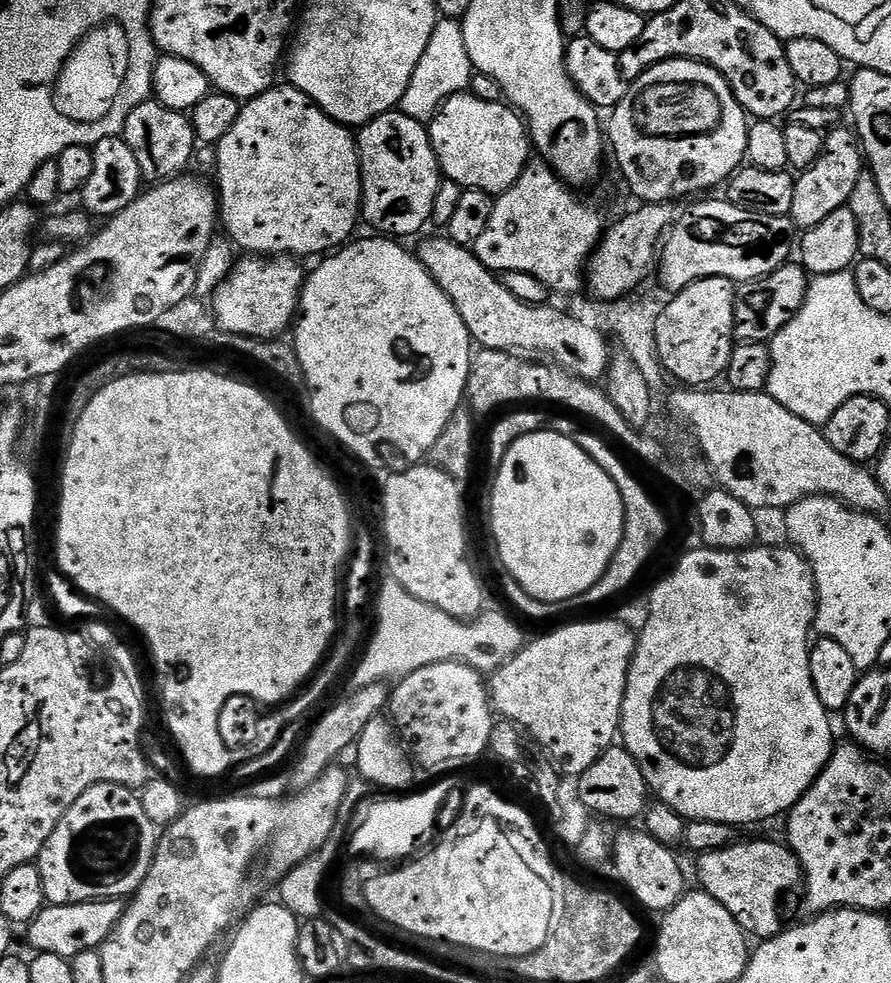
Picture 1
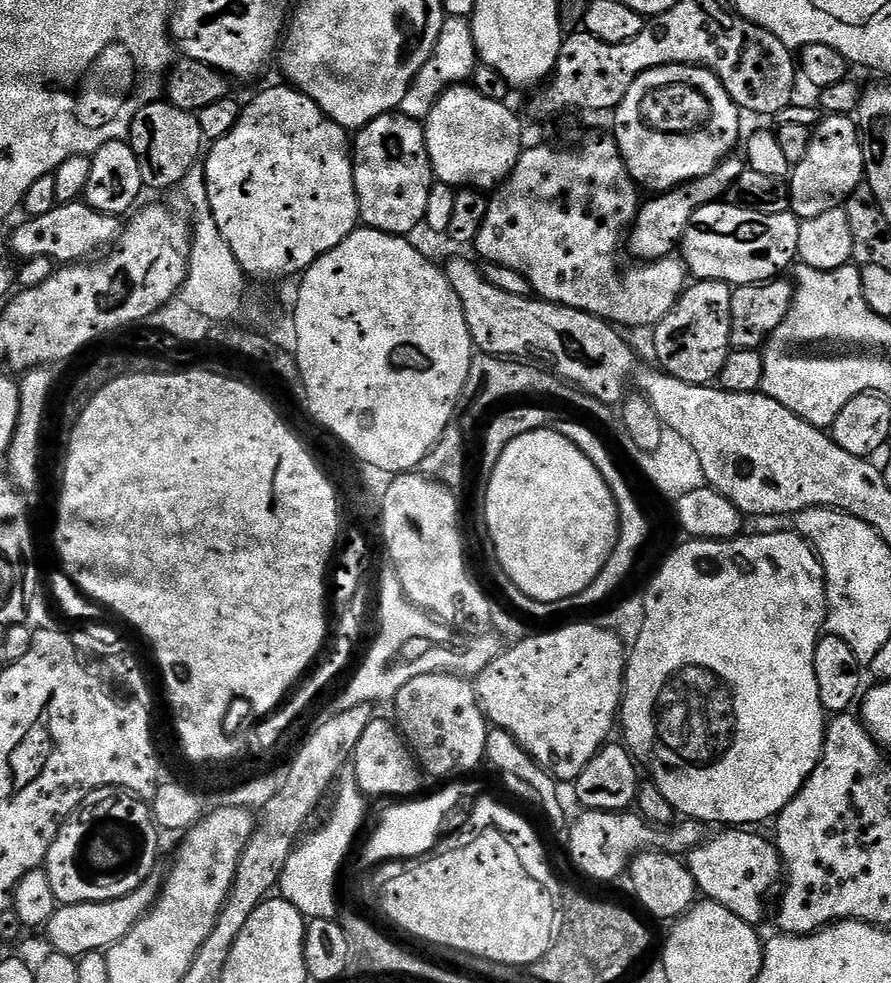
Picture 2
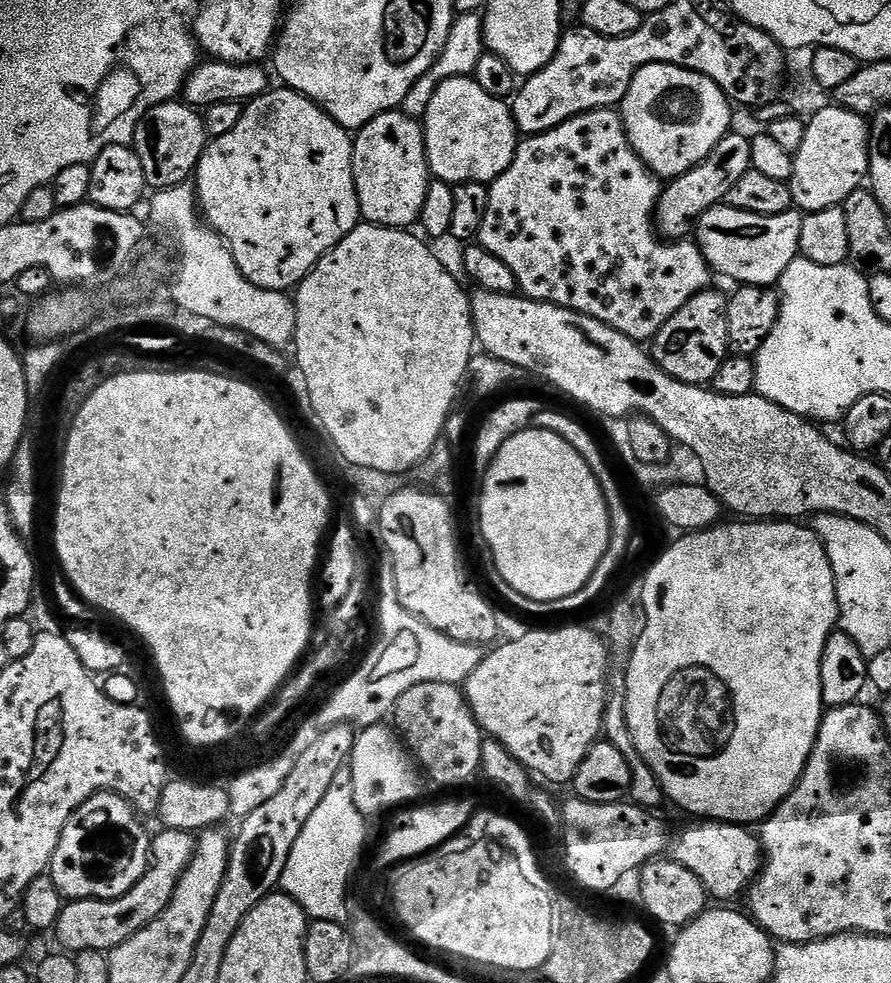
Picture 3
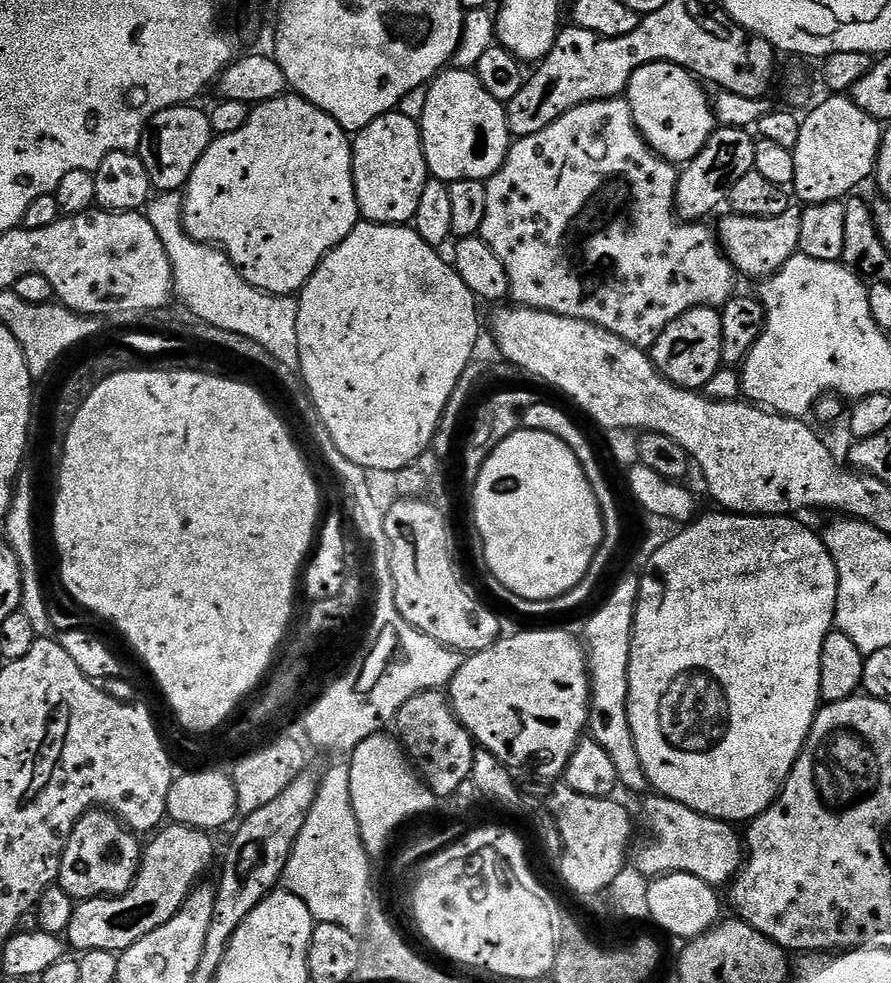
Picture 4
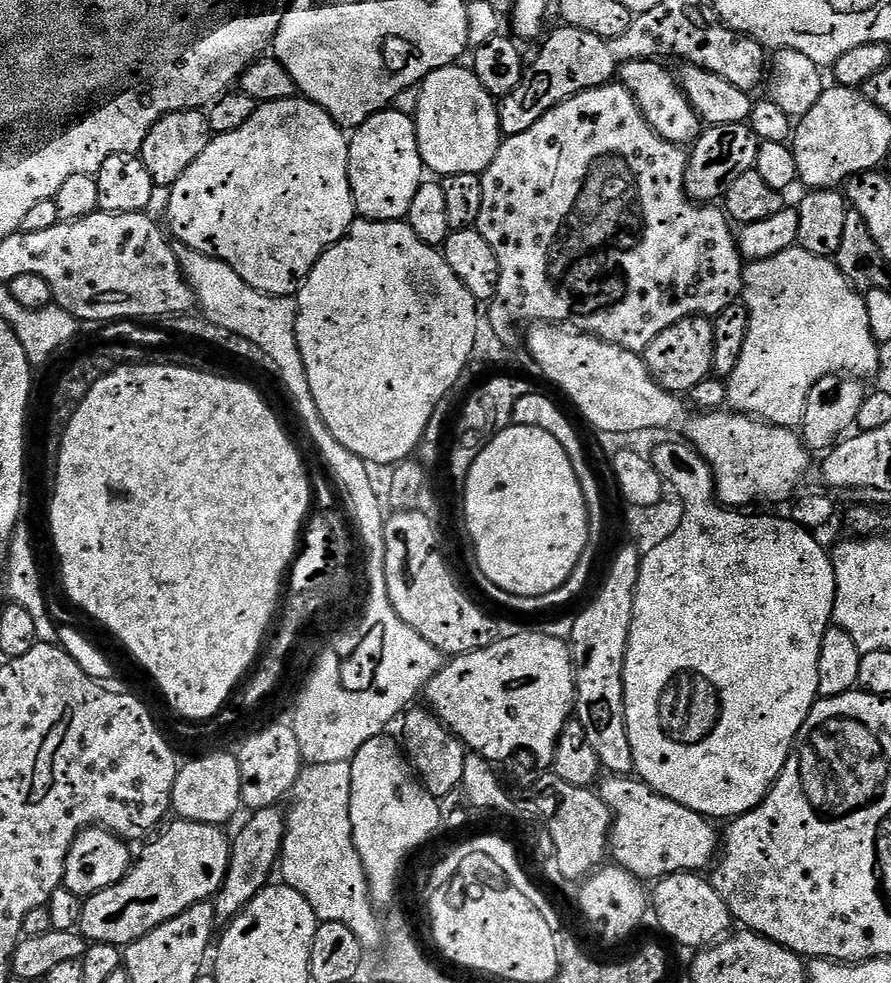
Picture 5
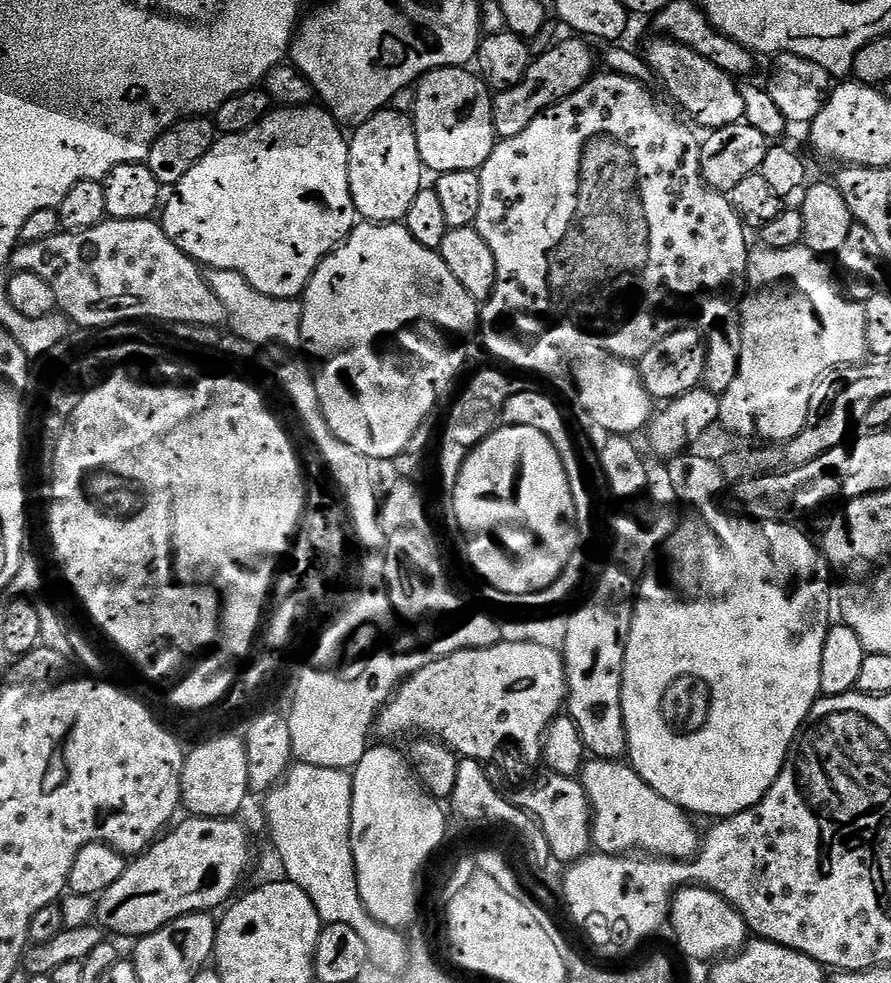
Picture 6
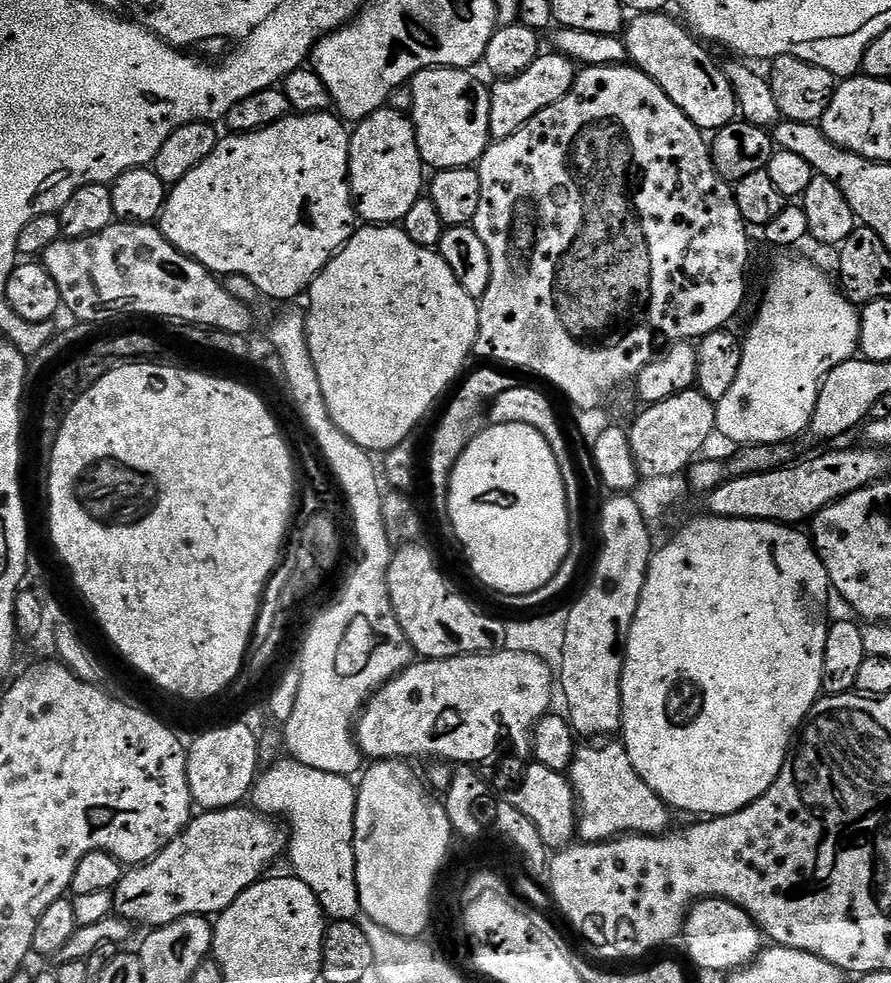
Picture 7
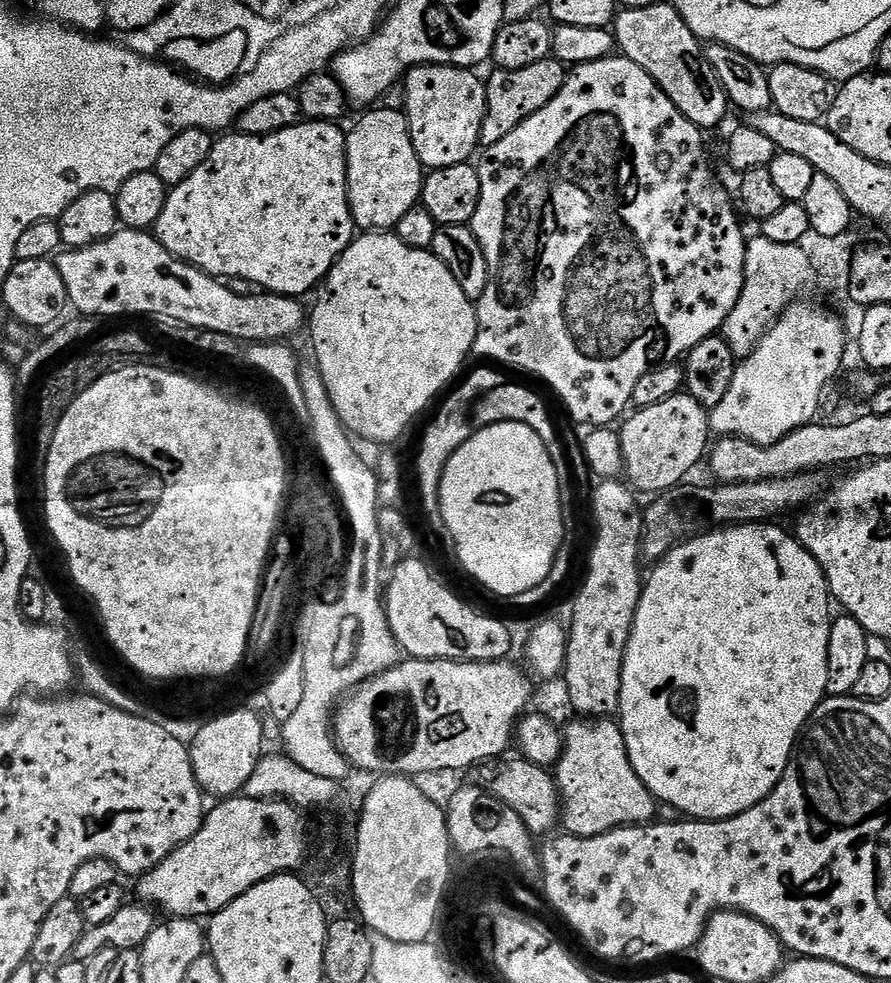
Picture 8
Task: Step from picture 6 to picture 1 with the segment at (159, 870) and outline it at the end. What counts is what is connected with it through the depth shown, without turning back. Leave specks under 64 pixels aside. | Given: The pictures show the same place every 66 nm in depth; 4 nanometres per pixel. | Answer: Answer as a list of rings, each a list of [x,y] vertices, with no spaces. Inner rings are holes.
[[[120,898],[90,900],[86,904],[48,904],[27,925],[28,944],[33,953],[45,952],[69,958],[82,954],[82,950],[99,949],[116,928],[116,923],[124,917],[125,907],[125,901]]]

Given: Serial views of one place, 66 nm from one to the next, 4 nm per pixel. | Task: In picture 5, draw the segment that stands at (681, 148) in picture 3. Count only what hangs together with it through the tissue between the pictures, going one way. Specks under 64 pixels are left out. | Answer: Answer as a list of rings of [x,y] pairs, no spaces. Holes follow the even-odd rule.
[[[632,60],[620,69],[619,83],[636,96],[644,117],[665,140],[681,146],[691,145],[702,131],[702,121],[681,88],[679,79],[673,73],[671,76],[662,65],[660,60]]]

